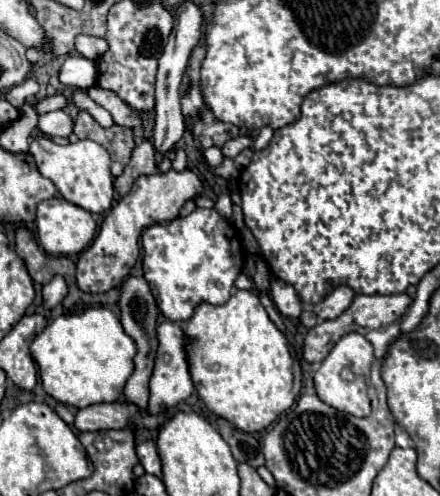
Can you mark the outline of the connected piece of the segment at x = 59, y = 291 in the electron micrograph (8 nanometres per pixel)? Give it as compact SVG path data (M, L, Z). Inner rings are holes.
M54 275L54 279L44 285L42 297L44 297L44 309L56 307L66 297L66 281L64 281L64 277Z

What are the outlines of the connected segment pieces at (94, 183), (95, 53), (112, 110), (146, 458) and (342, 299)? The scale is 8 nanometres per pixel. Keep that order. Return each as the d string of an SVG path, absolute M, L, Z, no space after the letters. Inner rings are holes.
M38 135L30 141L30 155L38 165L38 171L58 187L60 195L66 201L90 213L104 213L110 209L114 197L114 185L110 175L110 155L108 151L104 151L104 147L100 147L90 139L82 139L78 143L62 147L56 145L52 139Z
M78 35L76 37L76 51L82 53L86 59L96 61L108 51L108 43L102 37L90 37L90 35Z
M92 87L92 89L88 89L88 95L114 117L114 123L116 125L130 127L130 129L142 125L140 115L128 103L124 103L116 93L104 91L102 87Z
M142 441L138 447L136 447L136 453L138 453L138 459L144 467L146 473L154 475L154 477L162 477L162 469L160 469L160 457L158 457L158 451L156 451L156 445L152 441Z
M336 287L326 299L324 303L318 303L316 307L312 307L312 311L316 313L318 319L326 321L326 319L336 319L340 313L344 313L350 303L354 299L354 291L350 287Z

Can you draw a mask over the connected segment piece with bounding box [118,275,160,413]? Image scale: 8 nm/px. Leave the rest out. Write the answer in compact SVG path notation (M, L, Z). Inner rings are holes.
M130 275L124 281L118 305L120 305L120 323L122 323L124 331L134 339L134 343L138 347L138 353L134 357L136 369L134 369L134 373L130 375L130 379L128 379L126 387L124 387L124 397L126 397L126 401L136 401L136 407L144 413L148 409L148 383L150 383L150 377L152 377L152 371L154 371L156 351L158 351L156 329L158 329L160 309L158 309L158 303L156 303L156 299L152 295L152 289L146 283L146 279L144 277L134 277L134 275Z

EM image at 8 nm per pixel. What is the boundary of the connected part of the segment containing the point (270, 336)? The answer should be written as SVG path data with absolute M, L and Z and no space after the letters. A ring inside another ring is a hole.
M236 291L224 305L200 303L194 309L192 317L186 321L184 335L188 339L186 357L194 387L198 391L198 397L214 415L224 417L228 423L232 423L236 429L244 433L258 433L270 427L280 413L292 407L294 377L292 377L292 357L286 345L286 337L270 321L256 293Z

